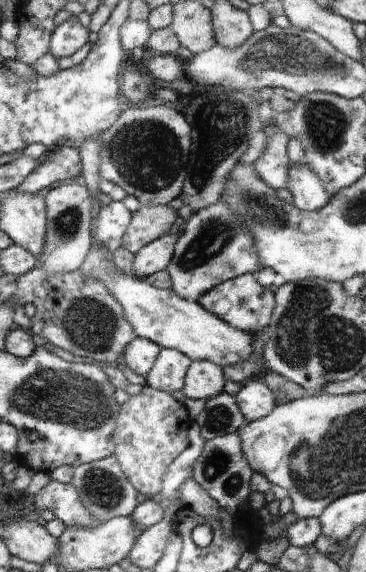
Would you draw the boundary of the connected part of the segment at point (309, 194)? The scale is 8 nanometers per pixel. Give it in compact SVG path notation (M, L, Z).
M303 161L301 164L290 163L290 176L286 189L292 194L294 207L302 212L321 210L330 200L320 178L312 174L312 168Z

